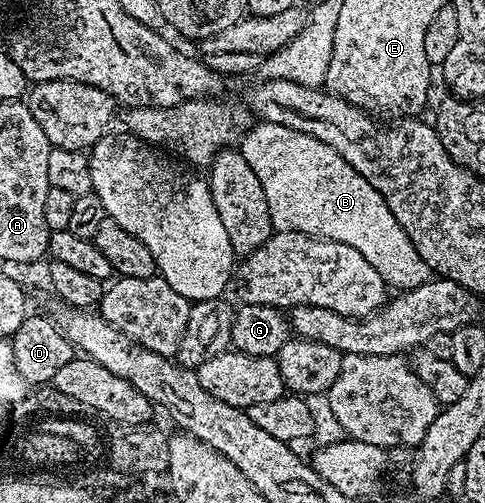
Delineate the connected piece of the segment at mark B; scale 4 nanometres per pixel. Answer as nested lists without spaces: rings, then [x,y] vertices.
[[[255,122],[251,129],[244,131],[241,136],[241,143],[238,145],[240,154],[249,162],[253,174],[261,181],[261,187],[265,189],[265,202],[269,202],[269,218],[272,229],[276,232],[300,232],[306,236],[313,236],[316,240],[332,240],[341,242],[345,246],[353,246],[364,256],[365,262],[381,274],[381,278],[392,289],[406,290],[416,288],[432,279],[433,273],[425,258],[417,254],[413,242],[409,242],[409,234],[401,230],[401,222],[393,218],[393,210],[385,206],[385,198],[361,178],[325,142],[313,138],[309,134],[301,134],[297,130],[289,130],[289,126],[277,126],[276,124],[265,124]]]

